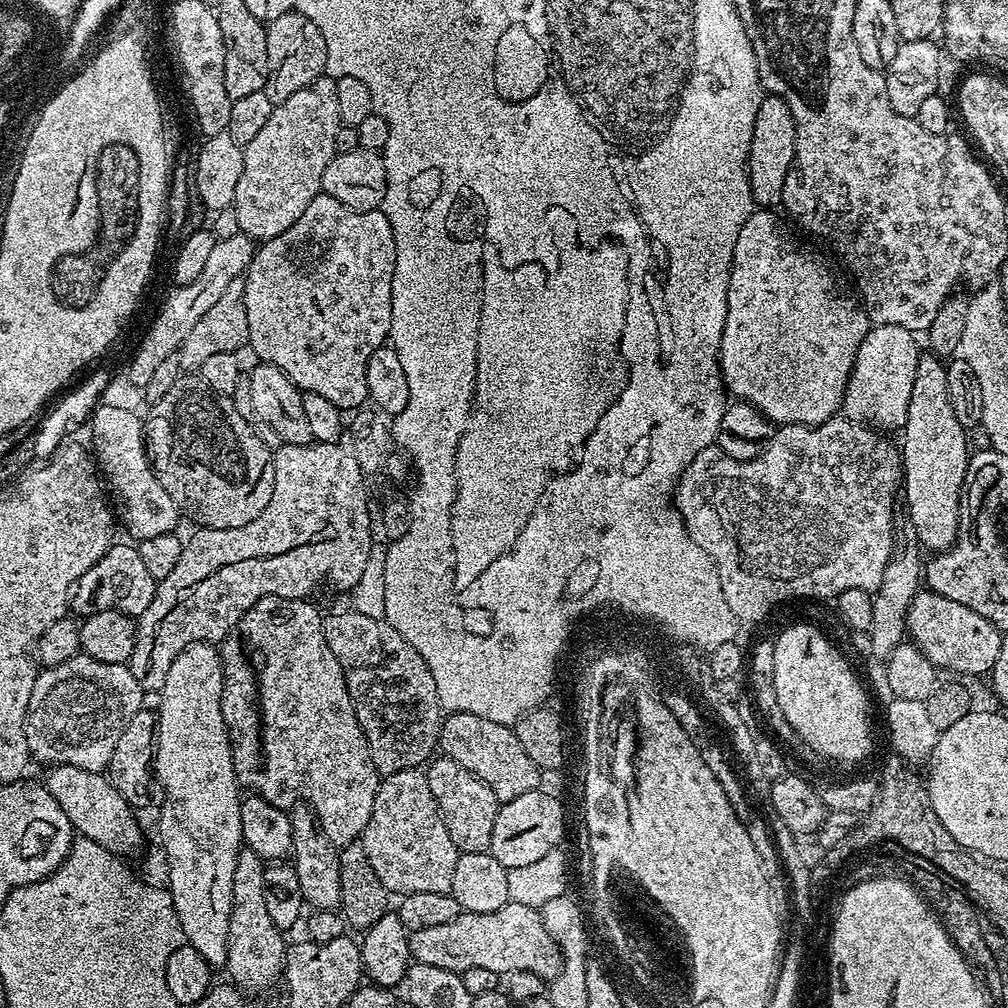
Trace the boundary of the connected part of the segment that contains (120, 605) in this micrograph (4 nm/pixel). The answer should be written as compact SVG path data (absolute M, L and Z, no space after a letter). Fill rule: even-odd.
M116 542L106 550L106 554L102 554L102 558L98 558L98 562L94 562L94 566L90 566L90 570L86 570L86 574L82 574L71 597L70 608L80 618L102 610L118 610L127 616L139 618L146 606L154 602L157 583L150 570L146 570L139 547L132 545L131 548L128 544Z

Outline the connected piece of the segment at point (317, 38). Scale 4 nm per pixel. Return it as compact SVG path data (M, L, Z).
M291 10L267 21L266 54L268 55L268 87L273 106L286 102L290 94L298 94L326 72L326 38L316 22L301 12Z

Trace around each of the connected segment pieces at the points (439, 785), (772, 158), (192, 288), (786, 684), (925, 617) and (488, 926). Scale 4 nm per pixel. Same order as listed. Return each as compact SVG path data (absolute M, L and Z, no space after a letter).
M443 754L437 755L427 765L426 775L430 782L430 794L434 794L434 802L438 802L442 822L446 822L446 831L450 833L456 849L460 853L489 851L490 838L494 835L494 818L501 806L494 790L490 790L482 778L474 778L466 766L458 766L458 762Z
M765 95L760 101L758 114L754 118L754 134L750 138L750 150L748 151L750 190L753 201L761 209L772 210L781 203L782 186L786 186L786 174L790 174L795 149L796 127L794 118L790 114L790 106L786 106L782 98Z
M243 234L234 238L222 238L217 240L214 250L210 253L206 267L194 282L189 284L176 284L173 292L164 300L164 305L156 312L156 317L152 320L152 325L148 328L148 333L140 340L140 345L136 348L136 353L132 356L132 365L128 368L128 376L137 386L143 386L150 382L150 377L154 374L154 369L159 366L165 358L177 355L186 342L186 334L190 334L190 329L205 316L206 310L218 302L226 286L230 282L241 279L247 273L252 254L254 251L254 241L252 237Z
M792 624L789 628L784 628L780 632L780 637L775 637L772 649L774 650L774 690L778 694L778 706L782 706L782 714L786 714L786 722L790 722L790 726L794 726L794 730L796 733L804 739L804 743L808 745L809 748L812 749L813 753L817 757L825 756L828 760L864 760L867 758L868 755L872 752L872 712L868 709L868 692L866 689L860 685L860 680L856 677L856 672L852 669L852 664L850 661L847 660L846 657L843 656L842 653L839 652L838 649L832 645L832 640L830 637L827 636L826 633L823 632L820 628L815 628L812 624Z
M921 590L910 602L910 610L906 621L906 632L911 643L916 645L930 662L934 662L941 670L949 668L952 672L961 672L964 676L980 676L991 673L994 662L998 662L1001 629L995 628L982 614L975 612L970 606L962 606L962 602L954 602L954 598L942 598L942 594L931 590Z
M503 904L490 914L460 911L458 918L439 926L430 926L409 935L410 950L415 963L442 966L442 970L462 973L482 966L501 974L529 972L551 982L563 966L559 944L550 936L539 911L530 906Z

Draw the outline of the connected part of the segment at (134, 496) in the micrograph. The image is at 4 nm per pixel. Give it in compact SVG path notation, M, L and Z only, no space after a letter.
M104 402L93 411L90 417L91 424L92 444L90 443L90 448L107 487L110 492L110 487L112 487L112 492L116 495L117 502L120 503L120 512L118 508L119 523L121 520L125 530L130 535L136 536L137 541L158 538L158 534L176 532L178 528L176 523L182 520L182 516L177 509L174 498L170 498L170 494L166 494L166 490L162 490L162 482L158 482L158 478L152 472L152 463L148 461L148 450L144 447L144 426L141 417L136 417L130 409L123 408L120 404Z

